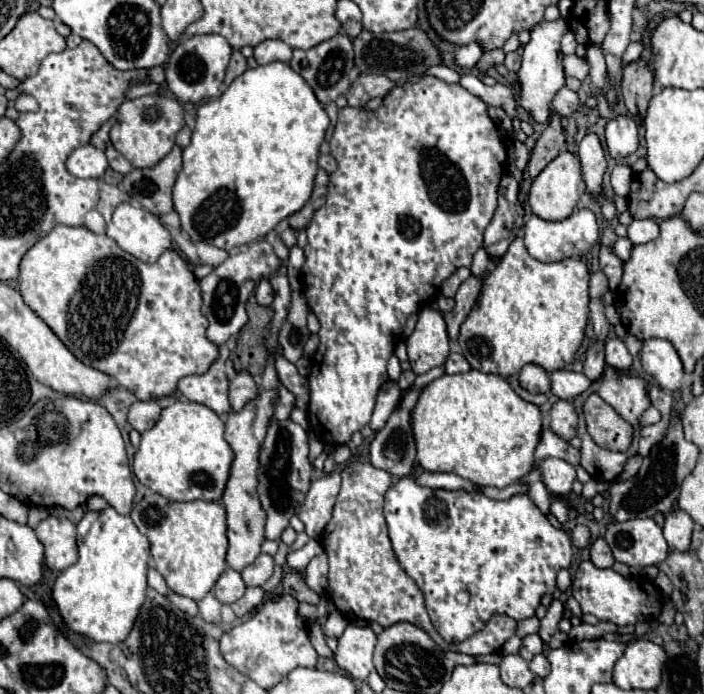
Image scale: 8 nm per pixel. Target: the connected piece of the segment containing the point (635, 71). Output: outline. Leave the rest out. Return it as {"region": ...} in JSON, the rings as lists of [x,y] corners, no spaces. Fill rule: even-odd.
{"region":[[[633,61],[623,69],[621,93],[629,113],[641,113],[639,103],[649,101],[653,89],[653,73],[645,61]]]}

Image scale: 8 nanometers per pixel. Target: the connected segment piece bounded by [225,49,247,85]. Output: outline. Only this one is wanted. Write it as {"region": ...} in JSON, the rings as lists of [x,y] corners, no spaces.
{"region":[[[235,49],[233,55],[231,55],[231,63],[229,63],[227,75],[225,75],[225,83],[229,85],[229,83],[231,83],[235,77],[239,77],[245,69],[247,69],[247,61],[245,61],[245,57]]]}

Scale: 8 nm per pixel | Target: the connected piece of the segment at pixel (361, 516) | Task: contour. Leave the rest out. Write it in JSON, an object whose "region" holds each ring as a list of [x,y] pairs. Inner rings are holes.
{"region":[[[349,463],[341,469],[341,491],[337,495],[331,521],[325,525],[327,531],[321,537],[323,549],[329,559],[329,591],[331,601],[343,615],[355,615],[357,619],[377,621],[381,627],[389,627],[399,621],[409,621],[431,635],[431,639],[445,651],[457,651],[467,655],[485,655],[503,647],[503,643],[515,635],[517,621],[507,615],[493,615],[477,635],[461,641],[459,645],[449,645],[433,629],[423,591],[417,583],[401,569],[395,551],[387,535],[387,523],[383,517],[383,497],[393,485],[393,479],[387,471],[377,469],[369,463]],[[379,505],[379,509],[375,509]]]}

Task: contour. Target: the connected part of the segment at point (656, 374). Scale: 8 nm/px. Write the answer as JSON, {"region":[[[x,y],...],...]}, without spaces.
{"region":[[[665,339],[643,341],[643,349],[639,357],[643,369],[659,383],[659,387],[667,391],[677,391],[681,387],[683,365],[669,341]]]}

